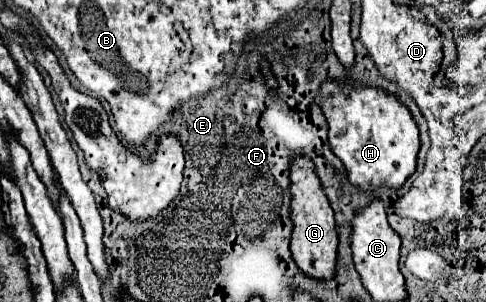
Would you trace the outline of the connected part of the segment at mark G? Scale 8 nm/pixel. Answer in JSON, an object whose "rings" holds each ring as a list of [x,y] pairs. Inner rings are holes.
{"rings":[[[293,157],[291,171],[289,171],[289,191],[291,191],[291,221],[293,221],[293,233],[291,233],[291,253],[295,263],[303,269],[303,273],[317,277],[321,281],[327,281],[333,277],[335,259],[337,259],[337,233],[335,233],[335,219],[333,209],[327,201],[327,195],[321,187],[321,181],[315,173],[315,163],[305,157]]]}

